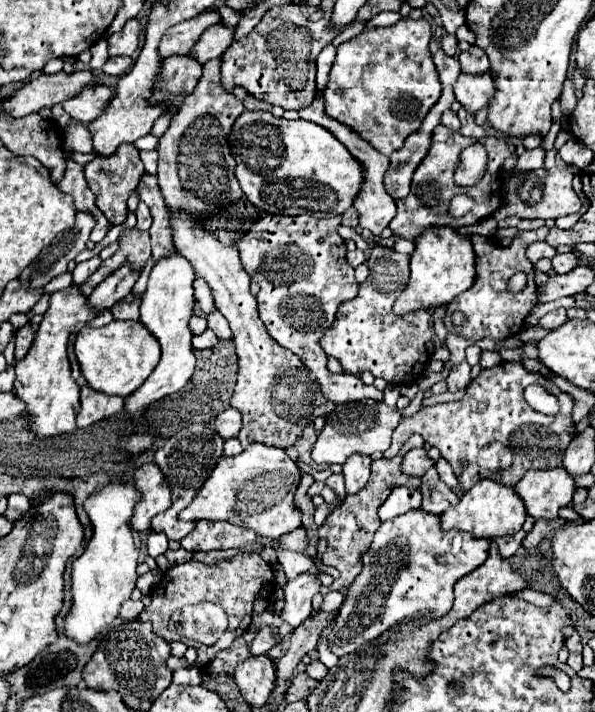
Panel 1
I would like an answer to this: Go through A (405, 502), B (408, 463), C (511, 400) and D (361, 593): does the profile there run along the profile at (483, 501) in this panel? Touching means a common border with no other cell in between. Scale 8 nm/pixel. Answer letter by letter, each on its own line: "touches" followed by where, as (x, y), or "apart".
A: apart
B: apart
C: touches (489, 478)
D: touches (461, 530)

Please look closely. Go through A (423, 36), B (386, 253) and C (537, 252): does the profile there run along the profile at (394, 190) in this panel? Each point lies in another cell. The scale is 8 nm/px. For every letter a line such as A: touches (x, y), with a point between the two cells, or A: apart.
A: touches (421, 123)
B: apart
C: apart

